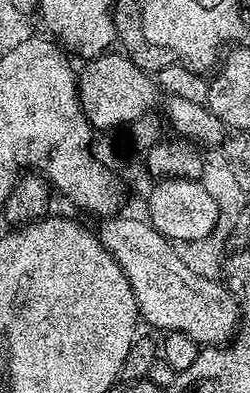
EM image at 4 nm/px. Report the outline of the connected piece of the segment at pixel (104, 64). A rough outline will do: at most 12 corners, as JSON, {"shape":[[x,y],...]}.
{"shape":[[124,53],[92,57],[78,77],[94,129],[156,109],[161,88]]}

